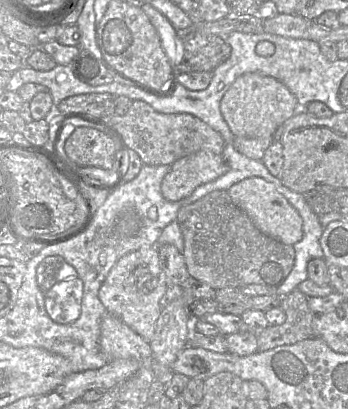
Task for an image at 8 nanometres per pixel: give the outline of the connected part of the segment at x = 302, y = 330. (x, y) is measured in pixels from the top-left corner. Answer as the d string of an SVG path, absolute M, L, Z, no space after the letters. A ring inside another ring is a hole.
M297 288L281 297L280 307L286 320L281 325L269 325L258 334L258 351L315 338L312 324L316 314L310 309L308 299Z

